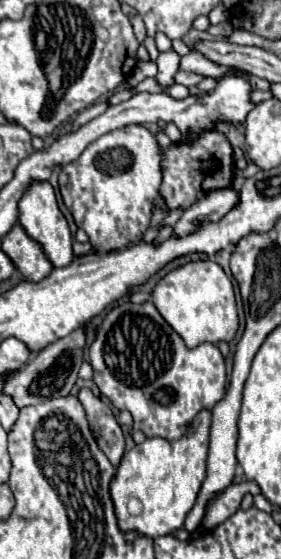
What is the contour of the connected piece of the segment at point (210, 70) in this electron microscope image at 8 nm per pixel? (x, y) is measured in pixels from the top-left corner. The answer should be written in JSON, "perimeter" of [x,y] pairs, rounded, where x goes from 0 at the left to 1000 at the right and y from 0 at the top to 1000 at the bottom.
{"perimeter":[[[683,89],[669,100],[648,100],[648,104],[641,104],[633,125],[648,125],[648,129],[698,129],[698,132],[719,132],[719,136],[754,136],[754,140],[790,140],[790,136],[804,136],[804,132],[819,132],[819,129],[833,125],[840,132],[861,136],[854,125],[762,114],[762,111],[747,111],[740,104],[726,104],[719,97],[705,97],[705,93],[690,93],[690,89]]]}

